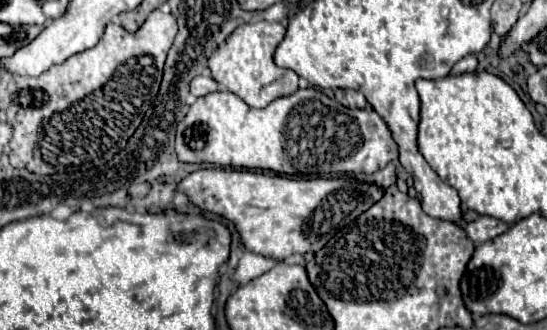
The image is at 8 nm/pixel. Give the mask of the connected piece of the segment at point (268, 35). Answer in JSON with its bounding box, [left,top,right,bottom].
[209,23,297,107]

